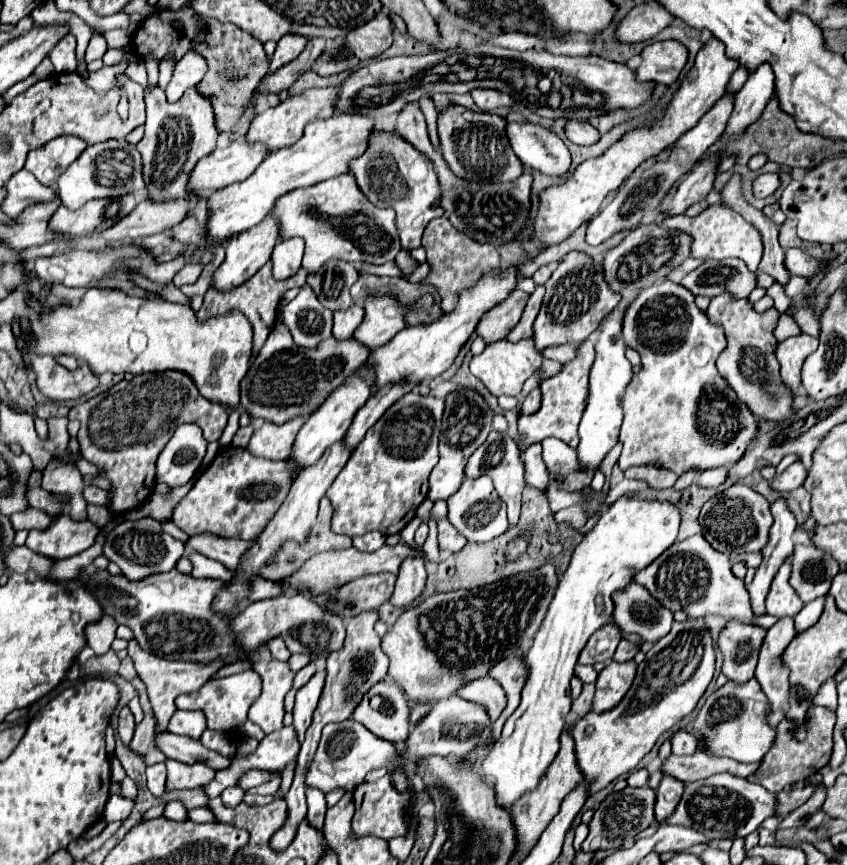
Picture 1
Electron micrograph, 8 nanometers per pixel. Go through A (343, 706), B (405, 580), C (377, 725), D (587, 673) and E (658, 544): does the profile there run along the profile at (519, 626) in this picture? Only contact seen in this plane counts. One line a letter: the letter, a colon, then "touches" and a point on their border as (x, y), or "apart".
A: touches (386, 655)
B: touches (412, 604)
C: touches (402, 691)
D: apart
E: touches (546, 612)

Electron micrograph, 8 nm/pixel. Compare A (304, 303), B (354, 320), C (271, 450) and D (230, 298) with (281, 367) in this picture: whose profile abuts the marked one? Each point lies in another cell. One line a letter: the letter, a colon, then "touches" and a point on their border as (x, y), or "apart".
A: touches (299, 345)
B: touches (342, 339)
C: touches (284, 422)
D: touches (264, 342)

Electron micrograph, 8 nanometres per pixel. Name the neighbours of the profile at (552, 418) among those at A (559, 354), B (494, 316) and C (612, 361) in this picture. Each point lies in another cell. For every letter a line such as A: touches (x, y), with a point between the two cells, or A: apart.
A: touches (573, 357)
B: apart
C: touches (587, 396)

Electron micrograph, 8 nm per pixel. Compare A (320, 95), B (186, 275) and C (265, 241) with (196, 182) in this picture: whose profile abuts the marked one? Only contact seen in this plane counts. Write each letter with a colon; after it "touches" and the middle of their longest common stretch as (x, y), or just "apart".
A: touches (256, 143)
B: apart
C: apart

